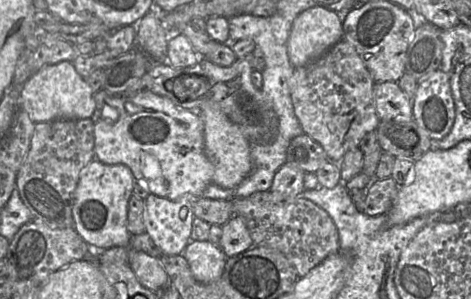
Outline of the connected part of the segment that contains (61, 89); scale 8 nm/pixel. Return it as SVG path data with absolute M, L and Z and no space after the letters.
M61 61L46 65L18 89L18 105L24 109L35 122L47 122L56 119L91 118L96 107L92 91L86 80L76 71L71 61Z

